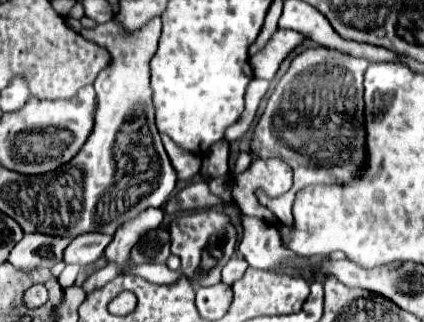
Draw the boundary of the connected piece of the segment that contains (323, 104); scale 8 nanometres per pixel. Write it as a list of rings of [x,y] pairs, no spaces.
[[[325,46],[309,48],[303,54],[299,54],[287,74],[279,80],[275,92],[271,94],[267,108],[263,116],[259,118],[253,140],[251,140],[251,152],[257,158],[273,158],[279,156],[281,160],[289,162],[295,170],[295,184],[293,190],[287,194],[269,200],[263,192],[257,192],[261,204],[269,206],[269,210],[279,218],[281,224],[293,226],[293,214],[291,206],[295,200],[295,194],[311,184],[353,184],[357,178],[363,176],[367,168],[367,130],[365,130],[365,104],[363,104],[363,74],[369,66],[369,60],[343,54],[339,50],[331,50]]]

